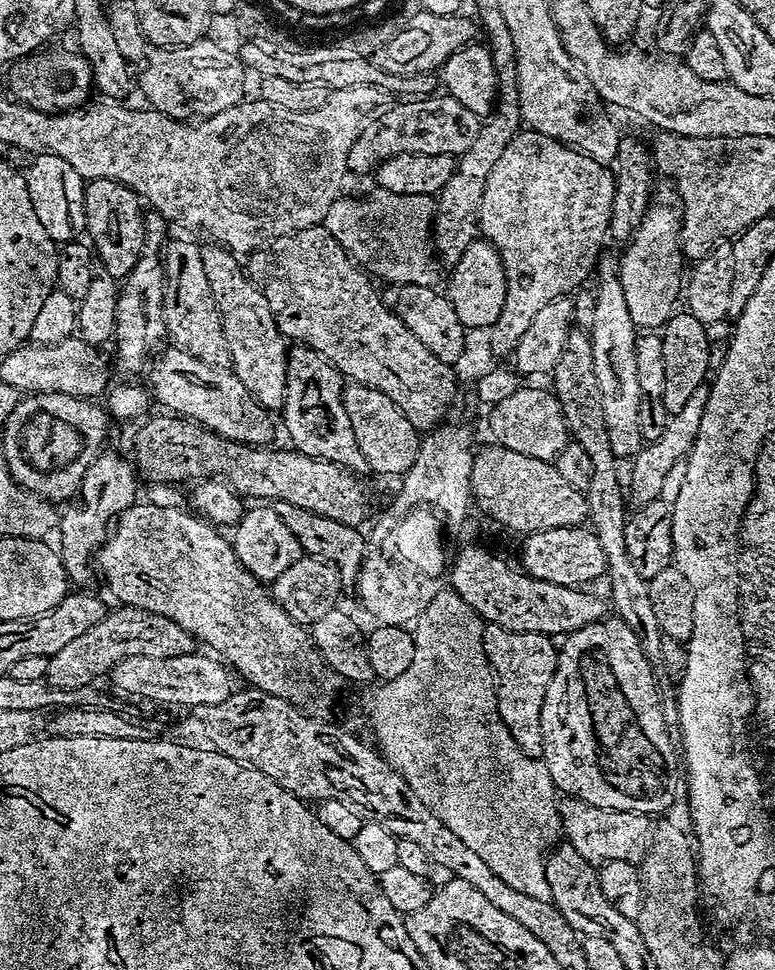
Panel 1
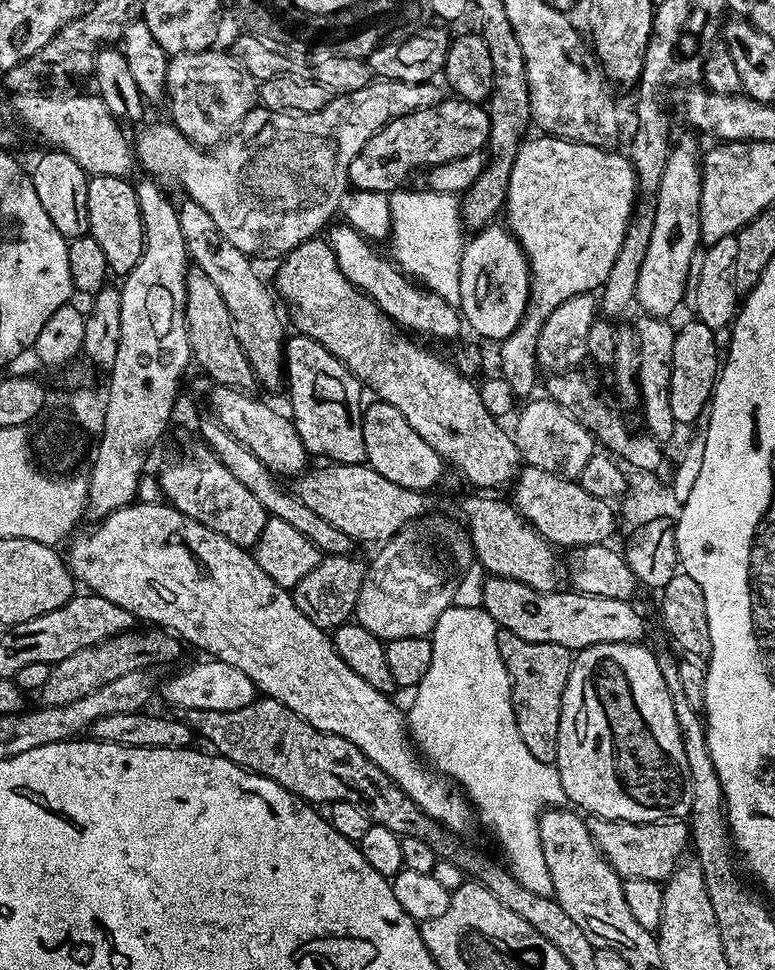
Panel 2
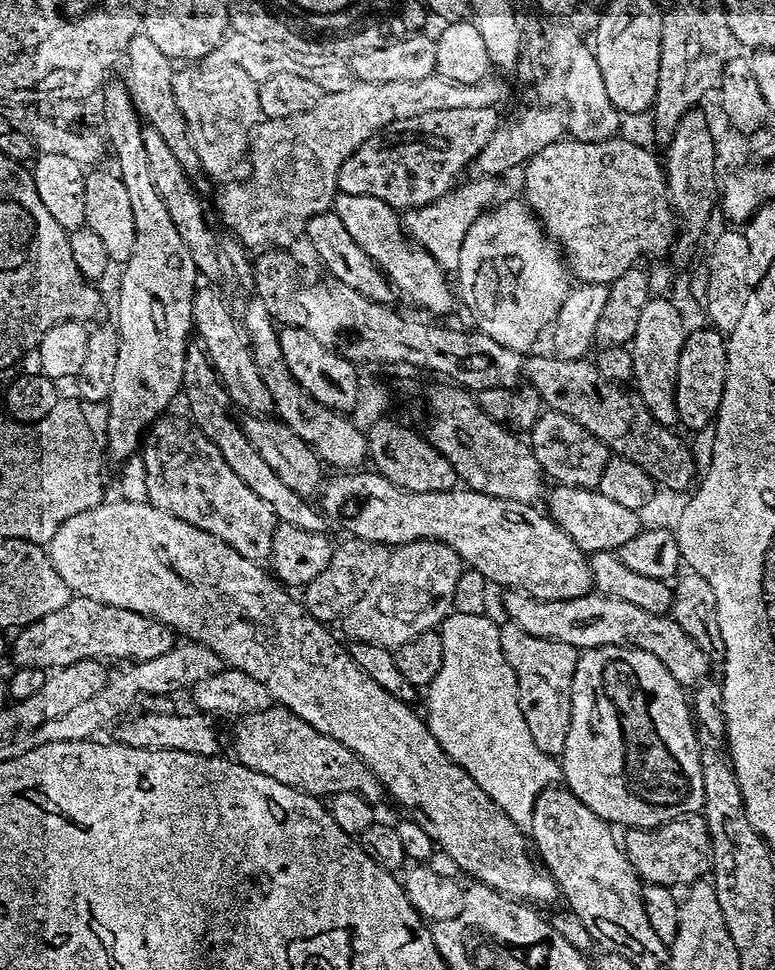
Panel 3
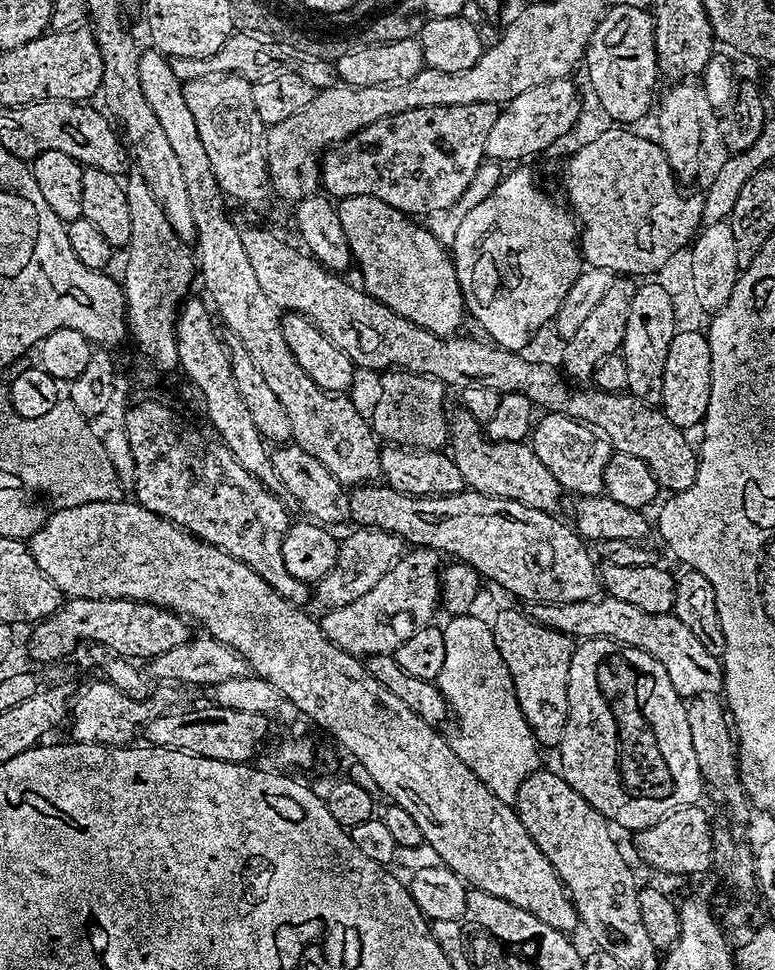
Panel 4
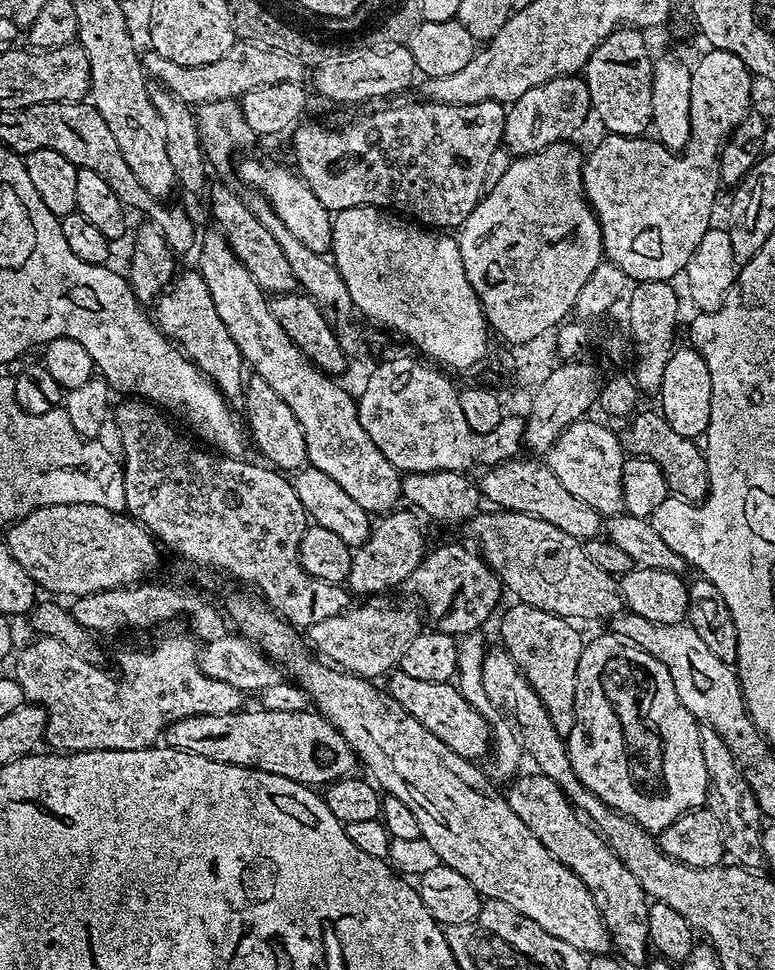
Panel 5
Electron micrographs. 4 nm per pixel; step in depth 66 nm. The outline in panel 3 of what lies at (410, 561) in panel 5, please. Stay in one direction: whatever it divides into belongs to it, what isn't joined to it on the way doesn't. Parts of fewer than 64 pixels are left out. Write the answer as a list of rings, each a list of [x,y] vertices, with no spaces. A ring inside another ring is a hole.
[[[345,537],[333,547],[330,562],[321,574],[306,584],[302,590],[302,603],[309,614],[320,623],[334,624],[343,619],[350,607],[366,592],[383,564],[381,549],[368,540]]]

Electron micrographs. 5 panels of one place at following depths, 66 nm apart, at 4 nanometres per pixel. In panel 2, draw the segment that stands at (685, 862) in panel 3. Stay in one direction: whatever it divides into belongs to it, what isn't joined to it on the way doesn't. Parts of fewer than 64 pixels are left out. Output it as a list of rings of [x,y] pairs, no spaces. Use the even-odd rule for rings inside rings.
[[[673,818],[655,824],[631,824],[625,820],[588,820],[594,842],[612,867],[624,880],[646,878],[663,882],[676,871],[684,851],[690,848],[690,828],[683,819]]]

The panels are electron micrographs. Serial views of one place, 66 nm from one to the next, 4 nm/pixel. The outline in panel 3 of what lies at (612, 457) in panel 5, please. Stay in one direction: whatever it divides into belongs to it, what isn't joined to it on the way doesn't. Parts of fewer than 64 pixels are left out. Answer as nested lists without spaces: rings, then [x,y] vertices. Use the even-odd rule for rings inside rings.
[[[551,410],[543,411],[528,436],[529,447],[541,471],[556,484],[572,485],[575,488],[597,487],[601,472],[610,459],[610,450],[572,419]]]

